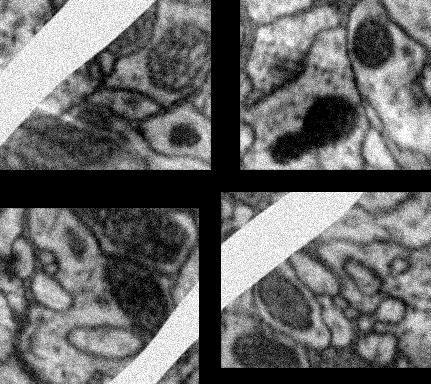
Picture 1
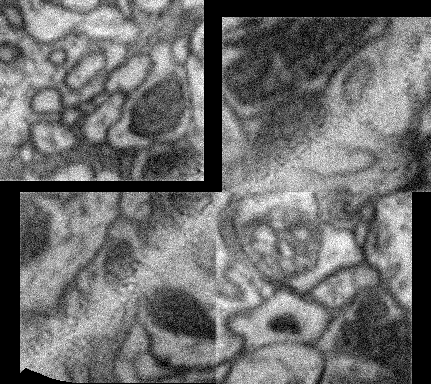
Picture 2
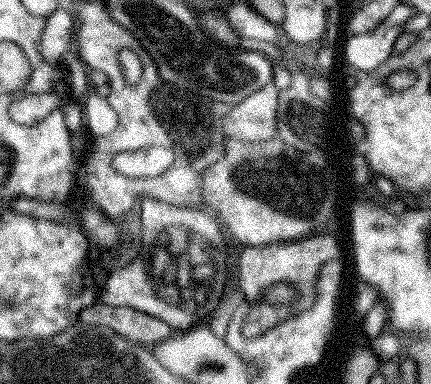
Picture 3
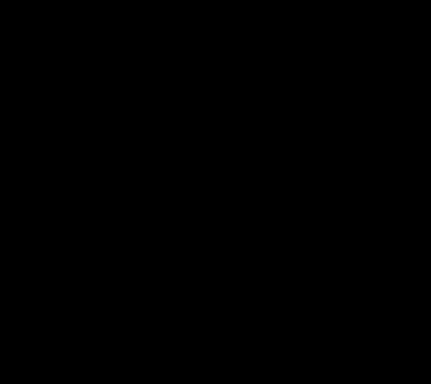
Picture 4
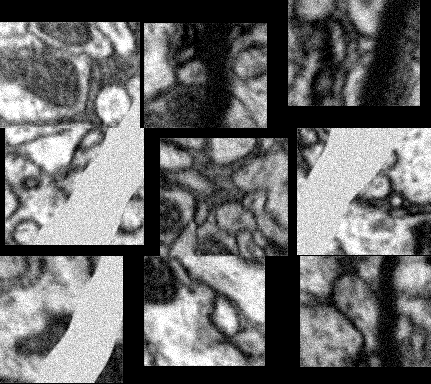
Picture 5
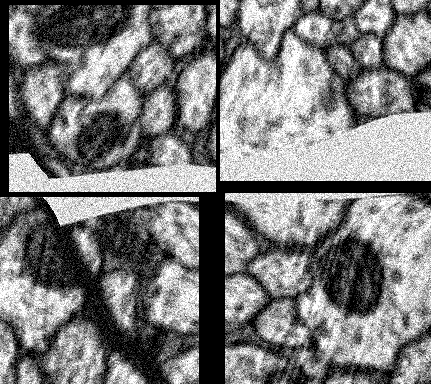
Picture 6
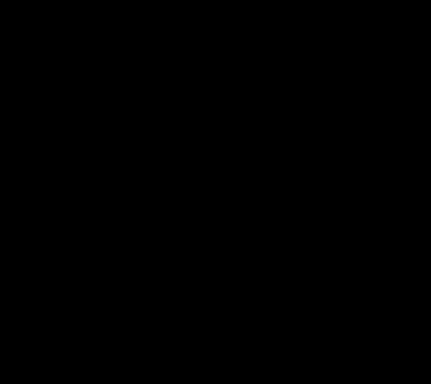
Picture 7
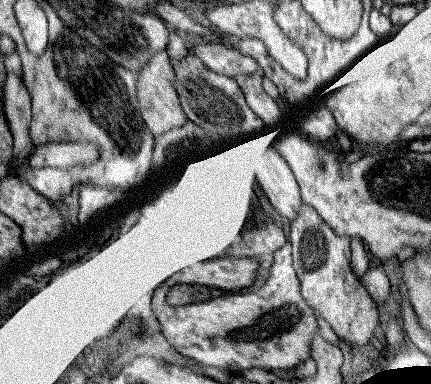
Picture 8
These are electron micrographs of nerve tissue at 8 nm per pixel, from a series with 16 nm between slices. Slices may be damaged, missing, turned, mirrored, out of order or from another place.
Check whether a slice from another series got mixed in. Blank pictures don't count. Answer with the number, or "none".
6

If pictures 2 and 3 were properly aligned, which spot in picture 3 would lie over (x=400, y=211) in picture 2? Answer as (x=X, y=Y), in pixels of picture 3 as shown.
(x=59, y=254)

